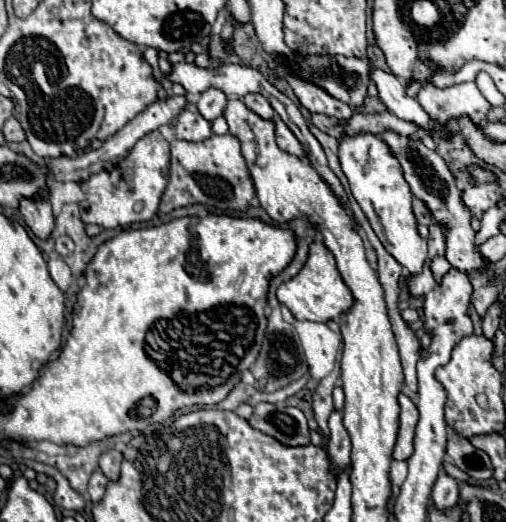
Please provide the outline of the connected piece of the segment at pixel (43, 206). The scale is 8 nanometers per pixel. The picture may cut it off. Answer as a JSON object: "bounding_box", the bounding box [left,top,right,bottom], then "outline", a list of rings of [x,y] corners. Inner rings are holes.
{"bounding_box":[20,196,54,240],"outline":[[[38,196],[34,200],[22,200],[20,202],[20,212],[24,216],[24,222],[28,224],[28,228],[42,240],[50,238],[52,230],[54,230],[54,214],[52,214],[52,206],[48,202],[48,198]]]}

